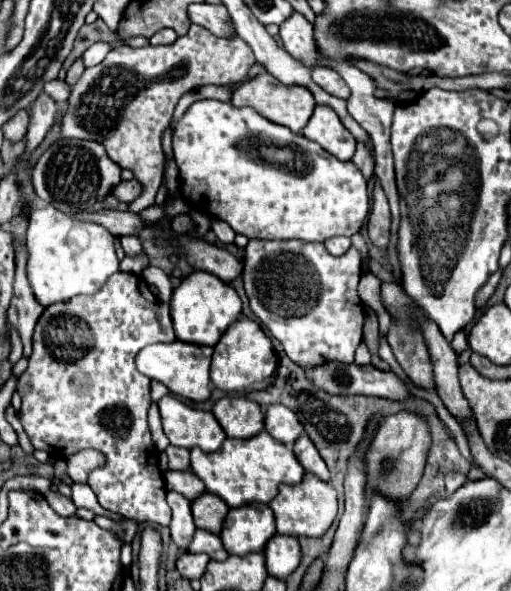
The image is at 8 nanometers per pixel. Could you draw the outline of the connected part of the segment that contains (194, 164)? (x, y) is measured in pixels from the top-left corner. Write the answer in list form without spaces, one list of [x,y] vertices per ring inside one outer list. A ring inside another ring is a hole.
[[[216,99],[196,101],[176,123],[172,151],[180,171],[180,197],[192,209],[210,219],[226,221],[234,233],[242,233],[248,239],[302,239],[308,243],[324,243],[338,235],[352,237],[352,233],[364,227],[370,211],[368,183],[352,161],[336,159],[318,143],[294,135],[288,127],[264,119],[250,107],[238,109],[232,103]],[[246,139],[250,139],[248,145],[244,143]]]

